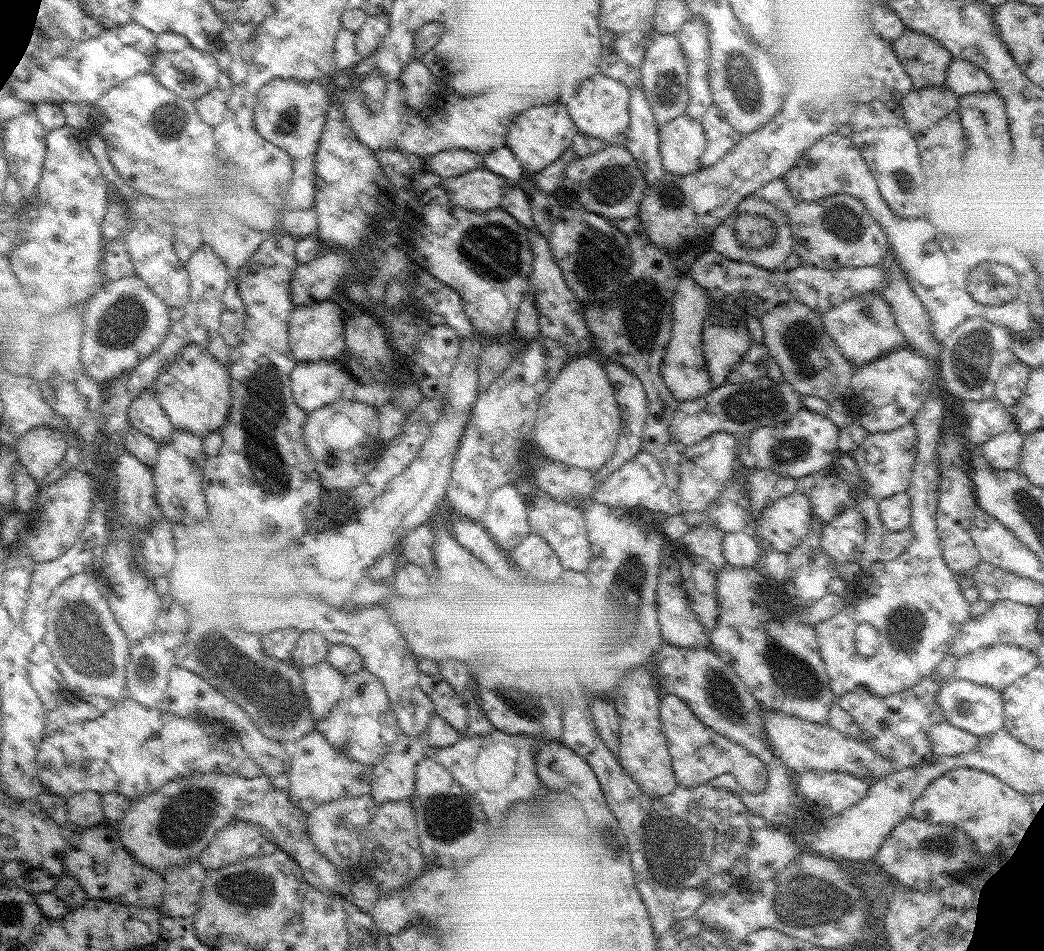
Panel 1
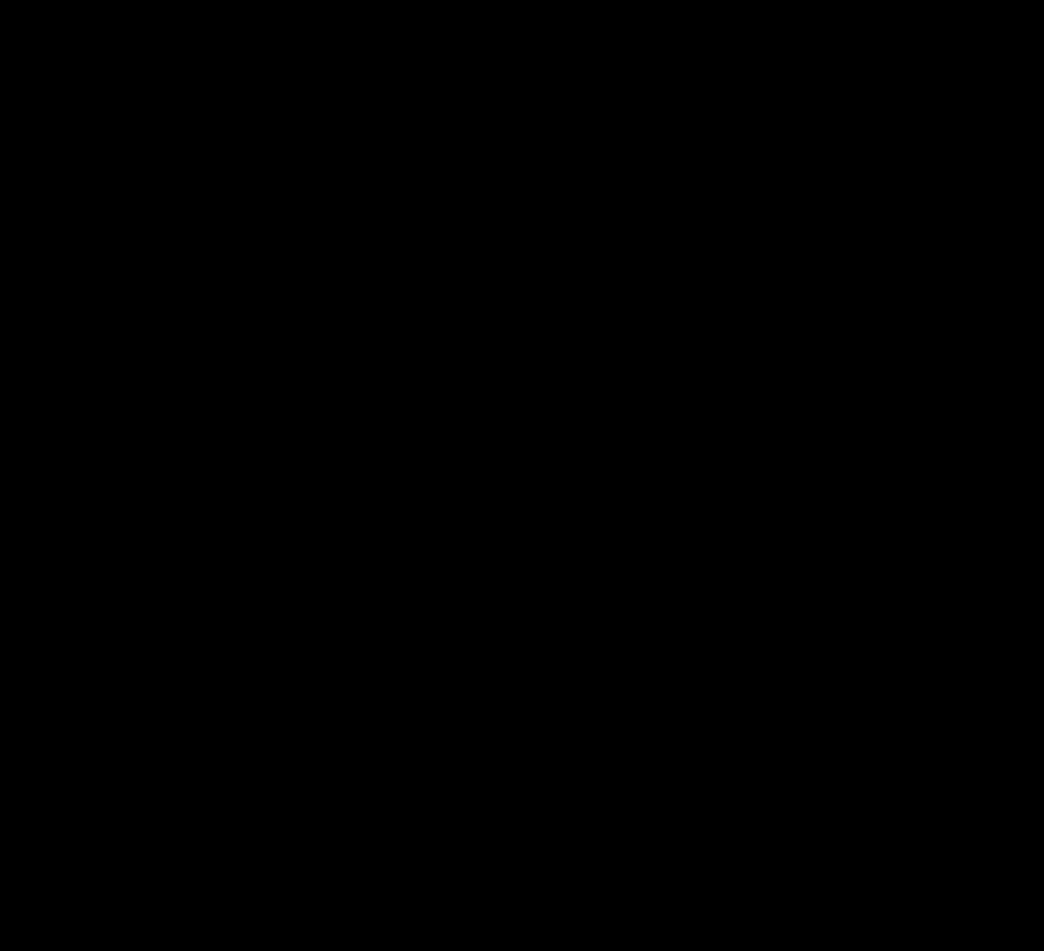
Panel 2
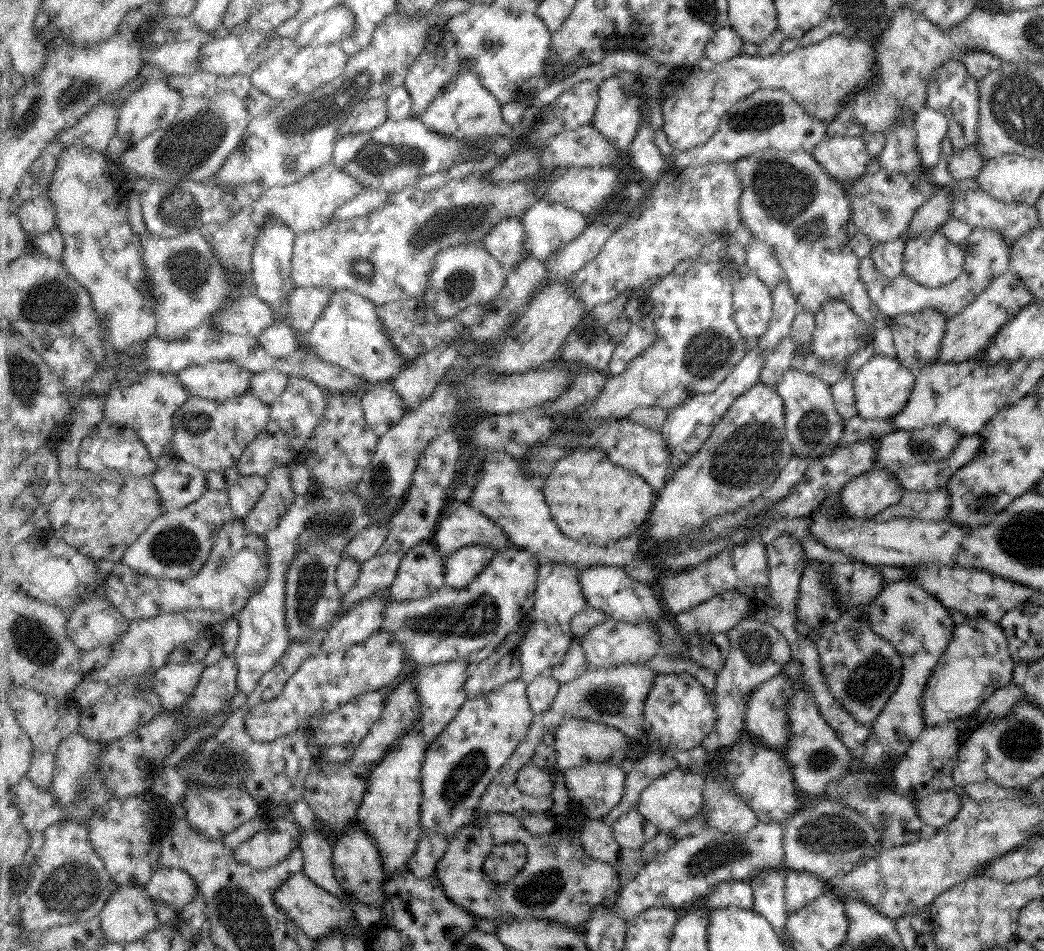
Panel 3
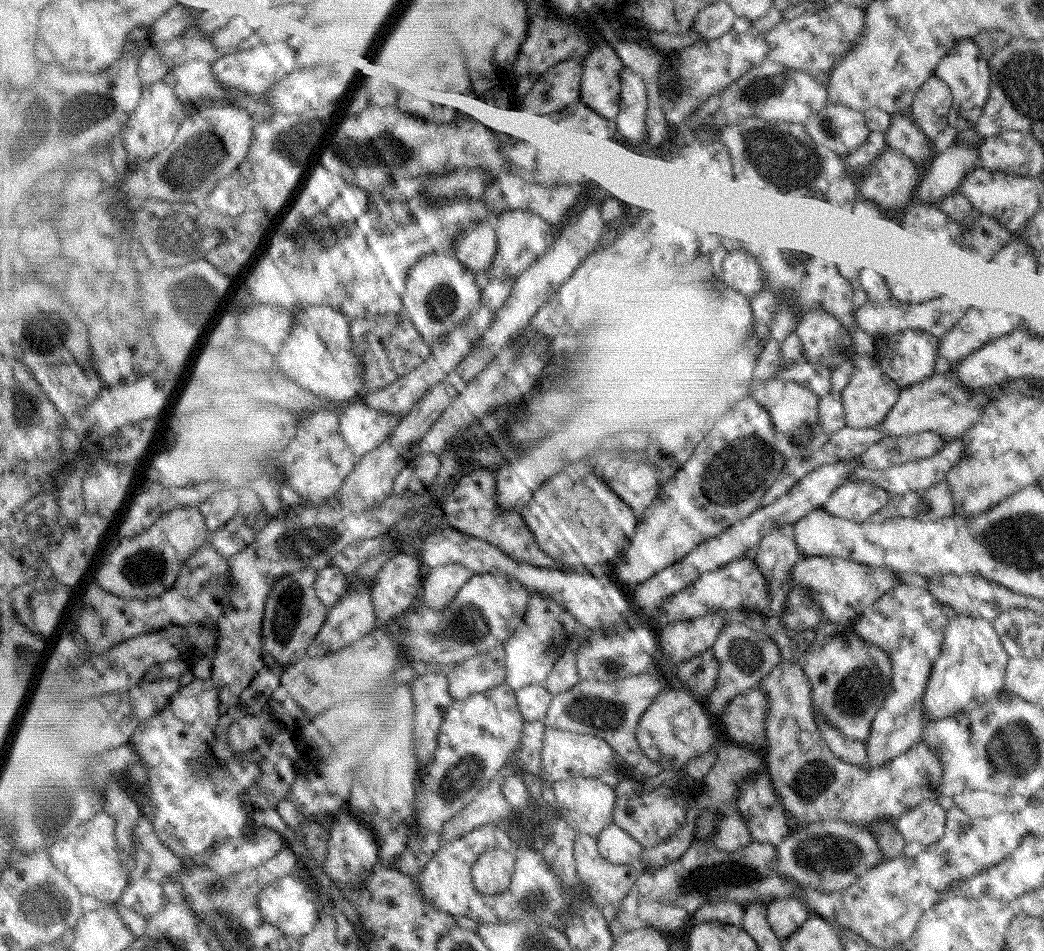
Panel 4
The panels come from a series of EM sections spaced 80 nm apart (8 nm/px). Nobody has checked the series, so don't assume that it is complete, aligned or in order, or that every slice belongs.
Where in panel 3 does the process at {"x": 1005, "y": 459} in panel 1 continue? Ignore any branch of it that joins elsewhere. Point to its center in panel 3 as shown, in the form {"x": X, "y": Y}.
{"x": 730, "y": 895}

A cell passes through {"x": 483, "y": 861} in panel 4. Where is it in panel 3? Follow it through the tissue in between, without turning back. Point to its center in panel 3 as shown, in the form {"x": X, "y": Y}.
{"x": 507, "y": 861}

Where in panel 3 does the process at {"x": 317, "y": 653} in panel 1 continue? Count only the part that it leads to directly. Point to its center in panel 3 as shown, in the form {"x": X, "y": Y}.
{"x": 280, "y": 340}

